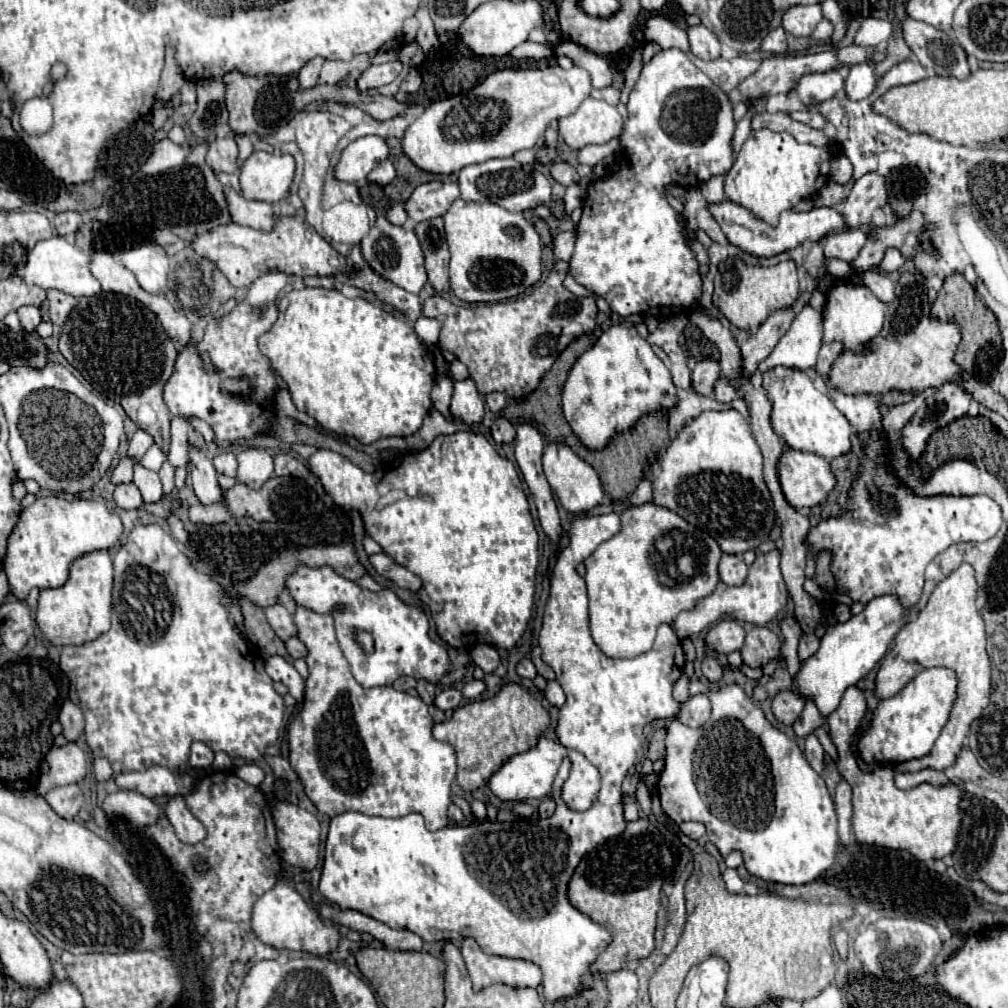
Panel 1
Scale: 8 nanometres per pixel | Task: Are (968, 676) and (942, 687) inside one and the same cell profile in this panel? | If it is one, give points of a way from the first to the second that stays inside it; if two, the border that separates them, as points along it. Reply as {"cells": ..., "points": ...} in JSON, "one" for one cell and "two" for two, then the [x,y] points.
{"cells":"two","points":[[919,673],[923,669],[931,667],[948,667],[949,669],[954,669],[955,673],[958,673],[958,700],[955,701],[951,714]]}

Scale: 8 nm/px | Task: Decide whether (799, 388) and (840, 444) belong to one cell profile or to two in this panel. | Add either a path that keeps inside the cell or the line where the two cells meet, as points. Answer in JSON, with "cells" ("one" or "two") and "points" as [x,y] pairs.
{"cells":"one","points":[[808,389],[815,411],[839,436]]}

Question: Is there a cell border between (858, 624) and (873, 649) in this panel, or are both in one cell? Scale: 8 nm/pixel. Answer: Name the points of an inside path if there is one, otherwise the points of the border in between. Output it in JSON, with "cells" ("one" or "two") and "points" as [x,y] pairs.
{"cells":"one","points":[[866,637]]}

